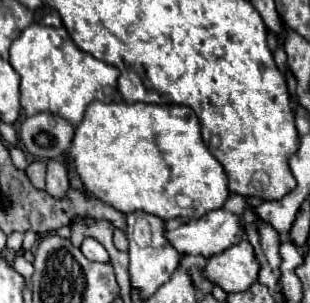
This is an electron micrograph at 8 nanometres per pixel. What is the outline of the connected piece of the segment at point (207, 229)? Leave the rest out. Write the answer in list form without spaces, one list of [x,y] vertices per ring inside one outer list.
[[[219,208],[175,230],[165,230],[165,238],[181,254],[207,258],[237,244],[243,238],[243,226],[239,216]]]

